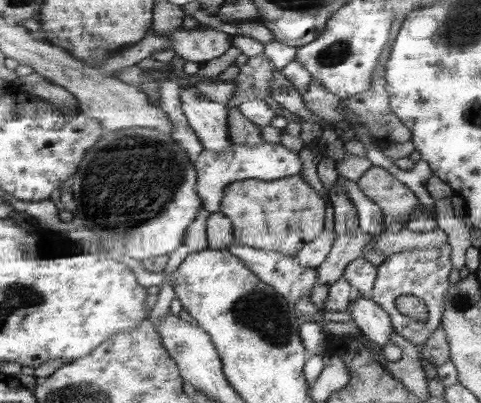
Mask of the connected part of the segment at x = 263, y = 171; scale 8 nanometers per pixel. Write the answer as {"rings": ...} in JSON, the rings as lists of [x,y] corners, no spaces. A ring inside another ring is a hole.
{"rings":[[[263,141],[263,144],[255,144],[253,148],[247,148],[243,144],[233,143],[231,148],[227,148],[224,151],[210,151],[205,149],[195,160],[194,167],[197,171],[197,194],[203,201],[204,207],[210,212],[221,211],[221,203],[224,199],[225,189],[231,184],[236,183],[239,180],[255,179],[272,181],[279,180],[283,177],[293,176],[294,174],[300,174],[301,172],[301,160],[296,152],[288,150],[284,146],[279,144],[269,144]]]}

